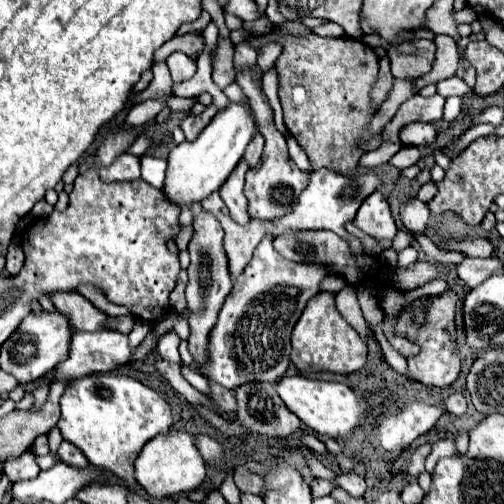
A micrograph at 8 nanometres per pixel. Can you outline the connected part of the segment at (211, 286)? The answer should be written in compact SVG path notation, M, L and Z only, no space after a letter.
M194 202L190 206L192 214L194 214L194 220L192 220L192 228L194 228L194 234L192 234L192 240L188 244L188 252L190 252L190 266L188 266L188 276L190 276L190 282L188 282L188 288L186 288L186 302L188 302L188 308L192 308L192 324L190 324L190 330L192 330L192 336L190 336L190 352L192 356L196 358L196 364L198 368L204 366L204 346L208 342L208 332L214 328L216 324L216 318L218 318L218 312L224 304L224 298L230 294L232 290L232 276L230 276L230 270L228 270L228 258L226 258L226 252L222 248L222 240L224 240L224 230L218 222L218 218L204 210L200 202Z

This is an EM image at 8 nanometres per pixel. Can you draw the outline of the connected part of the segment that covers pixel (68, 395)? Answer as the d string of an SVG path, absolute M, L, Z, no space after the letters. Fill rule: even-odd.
M92 374L72 380L60 398L62 418L58 428L64 440L78 446L94 466L108 468L118 478L134 484L132 456L138 456L142 446L156 434L170 432L170 406L152 388L130 376Z

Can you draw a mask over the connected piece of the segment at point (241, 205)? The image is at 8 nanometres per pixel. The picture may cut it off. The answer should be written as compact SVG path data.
M240 160L240 164L234 168L234 172L230 174L230 178L224 182L224 186L220 188L220 196L226 202L232 220L240 226L248 226L250 224L250 214L248 214L248 200L244 196L244 174L246 174L248 166L244 160Z

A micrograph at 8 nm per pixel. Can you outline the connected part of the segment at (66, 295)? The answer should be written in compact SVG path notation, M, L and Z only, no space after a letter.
M62 292L60 296L52 296L52 302L54 302L56 310L68 318L72 328L78 328L78 330L106 330L106 328L110 328L110 316L104 314L102 310L98 310L90 300L86 300L78 292Z

